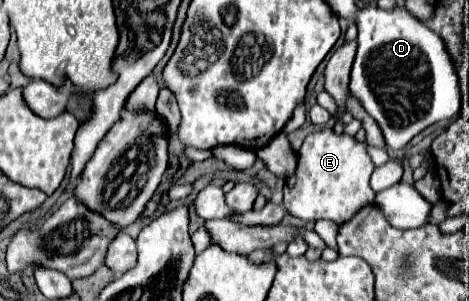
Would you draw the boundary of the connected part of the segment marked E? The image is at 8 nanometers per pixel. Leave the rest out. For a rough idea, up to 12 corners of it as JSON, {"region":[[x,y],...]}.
{"region":[[310,133],[284,205],[228,215],[240,225],[350,221],[374,203],[368,143]]}

